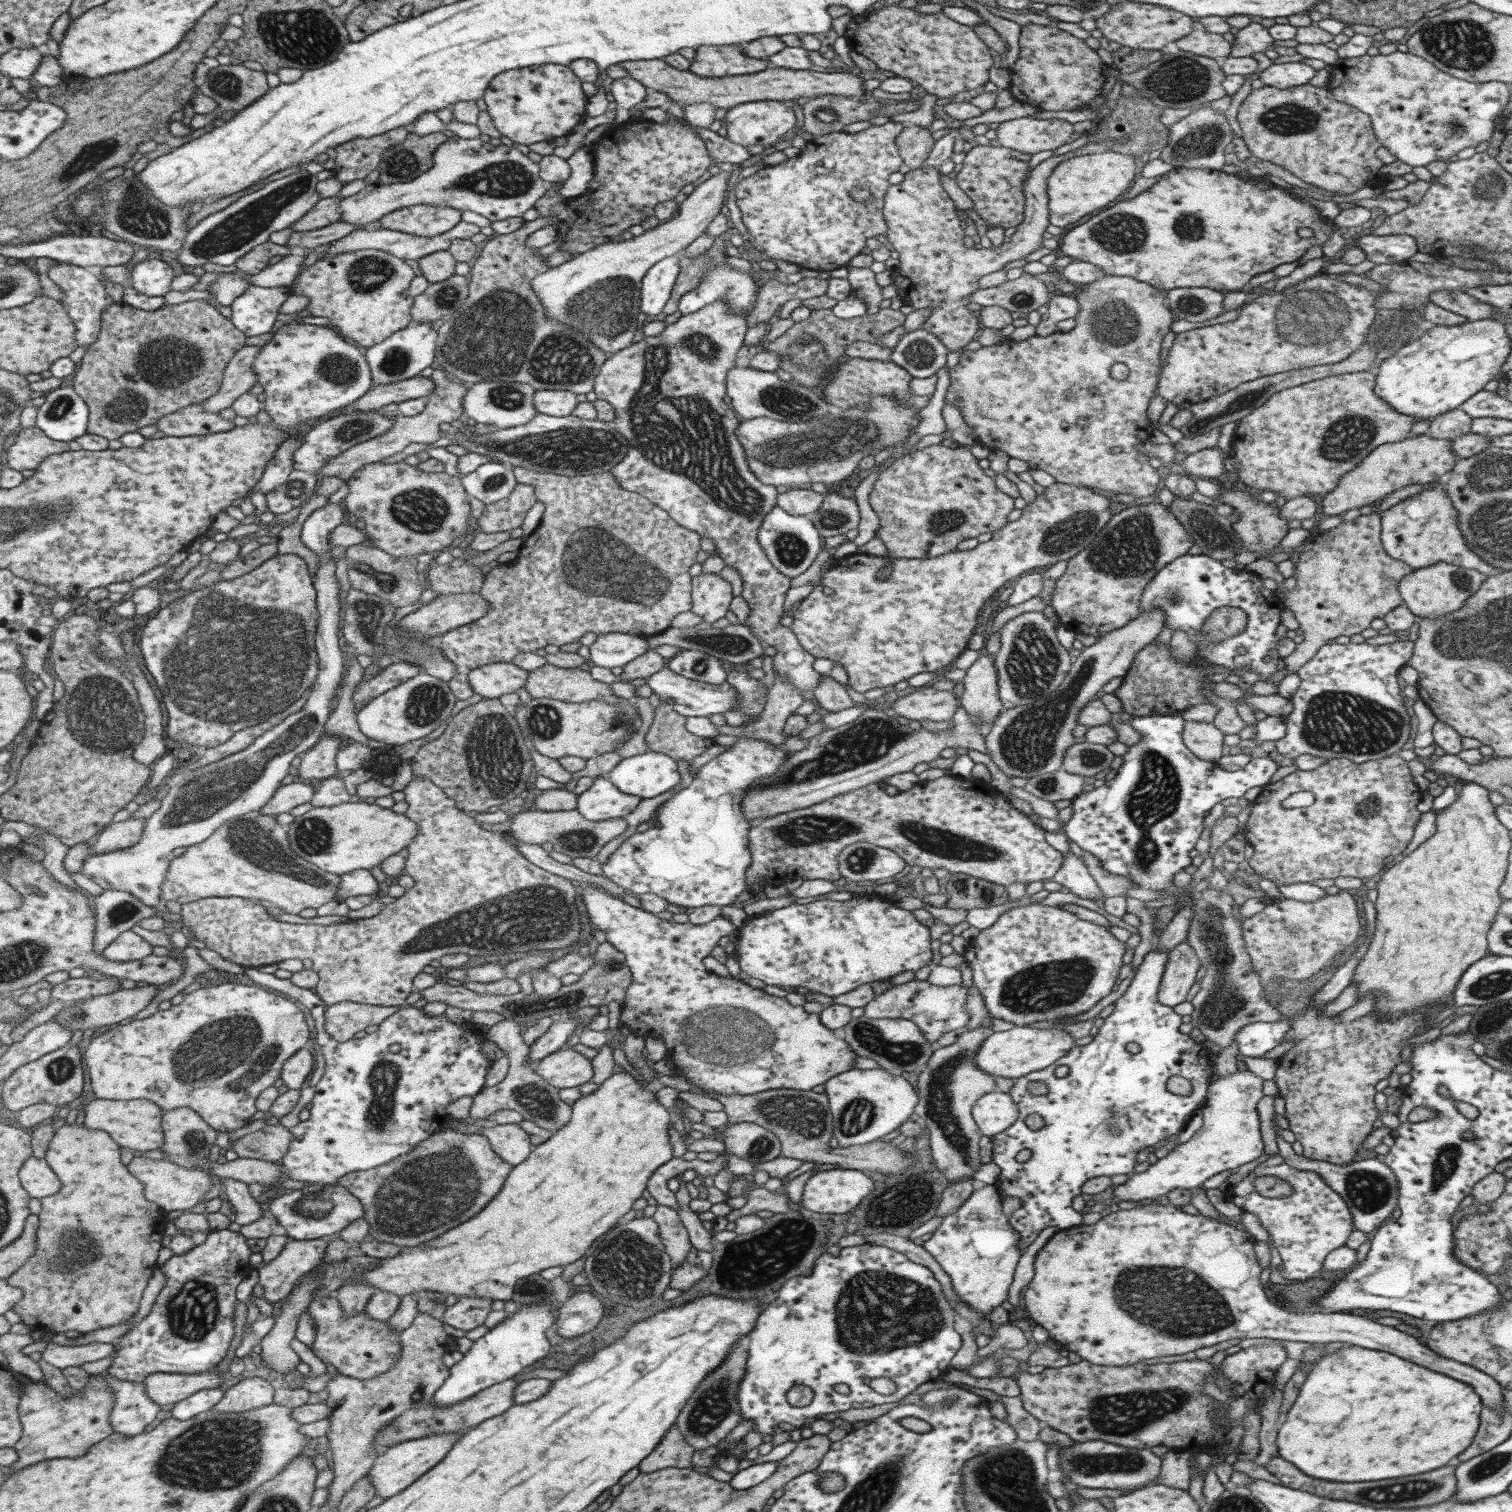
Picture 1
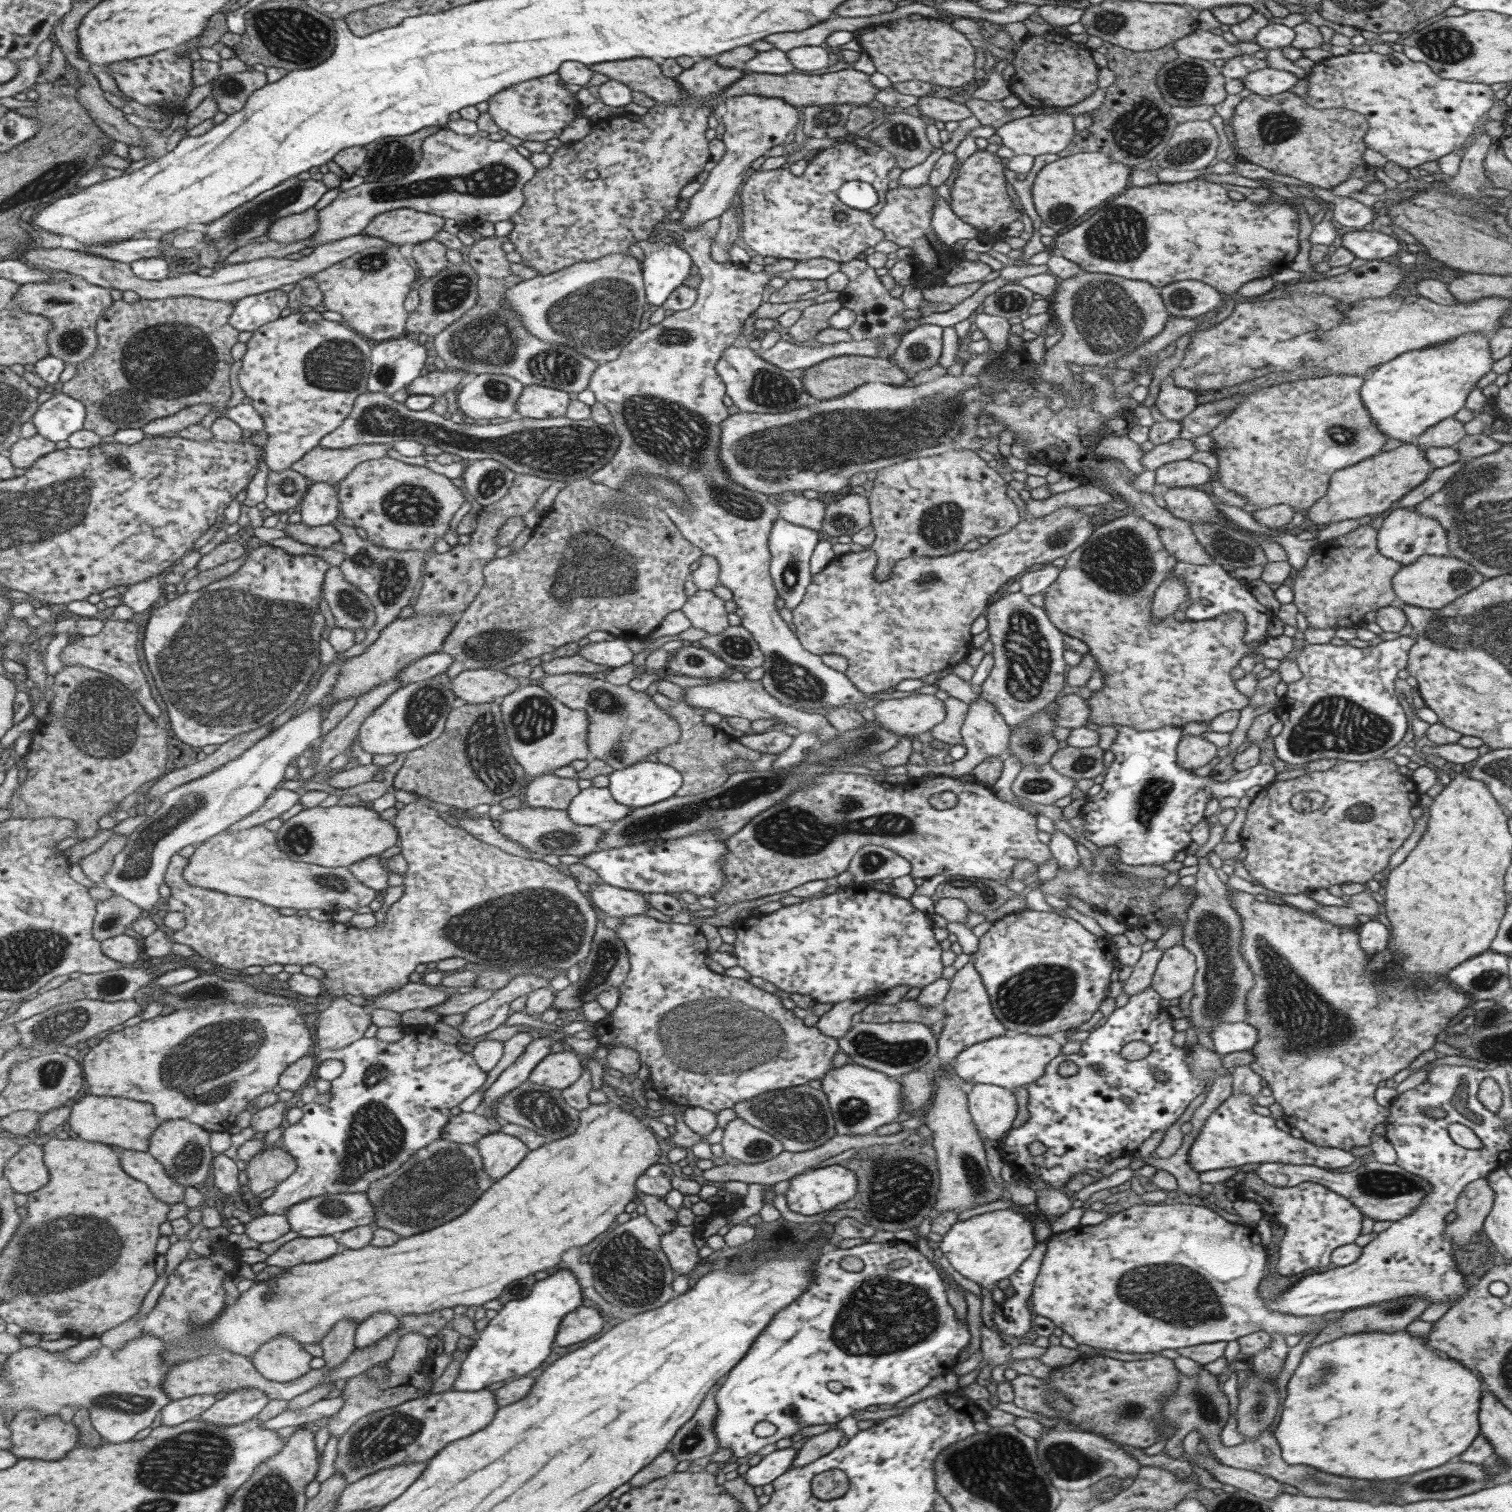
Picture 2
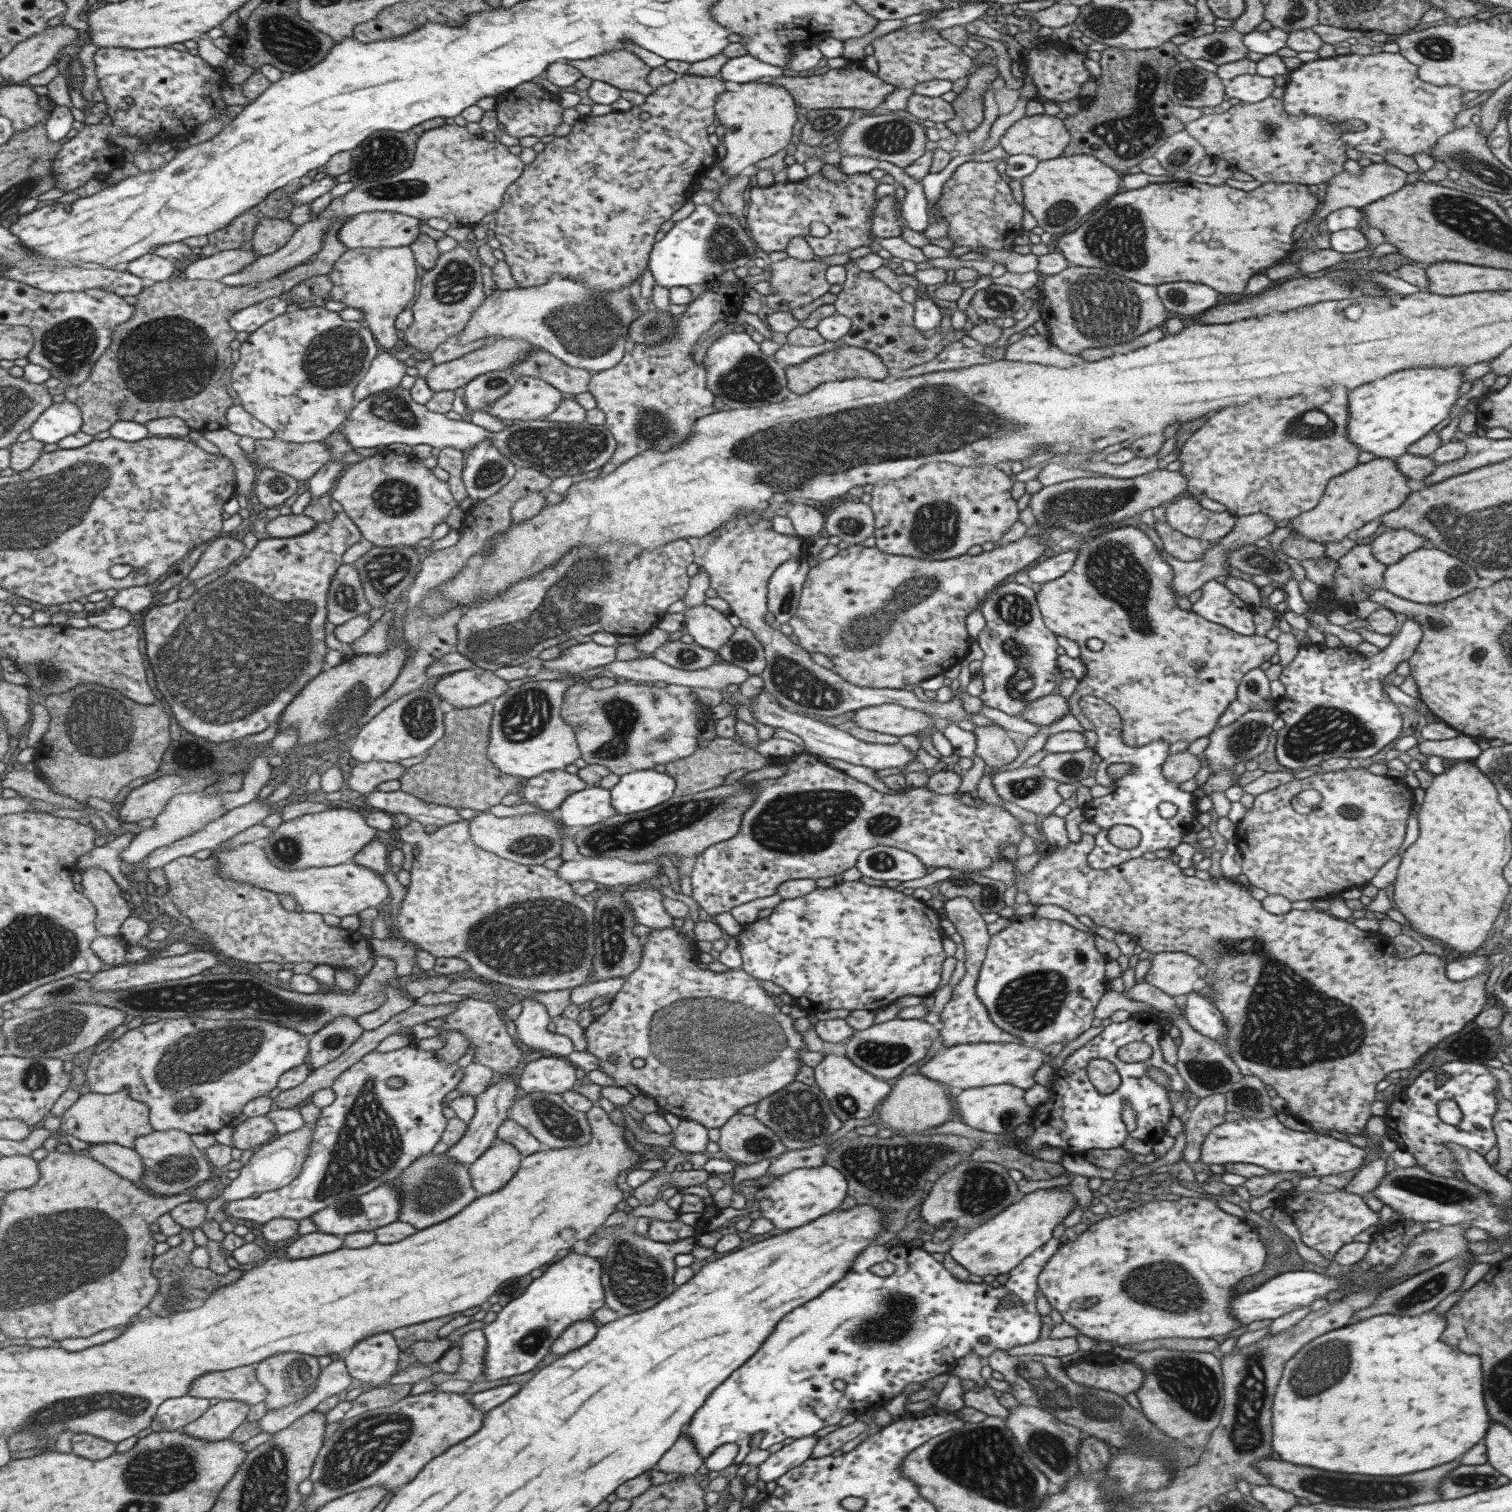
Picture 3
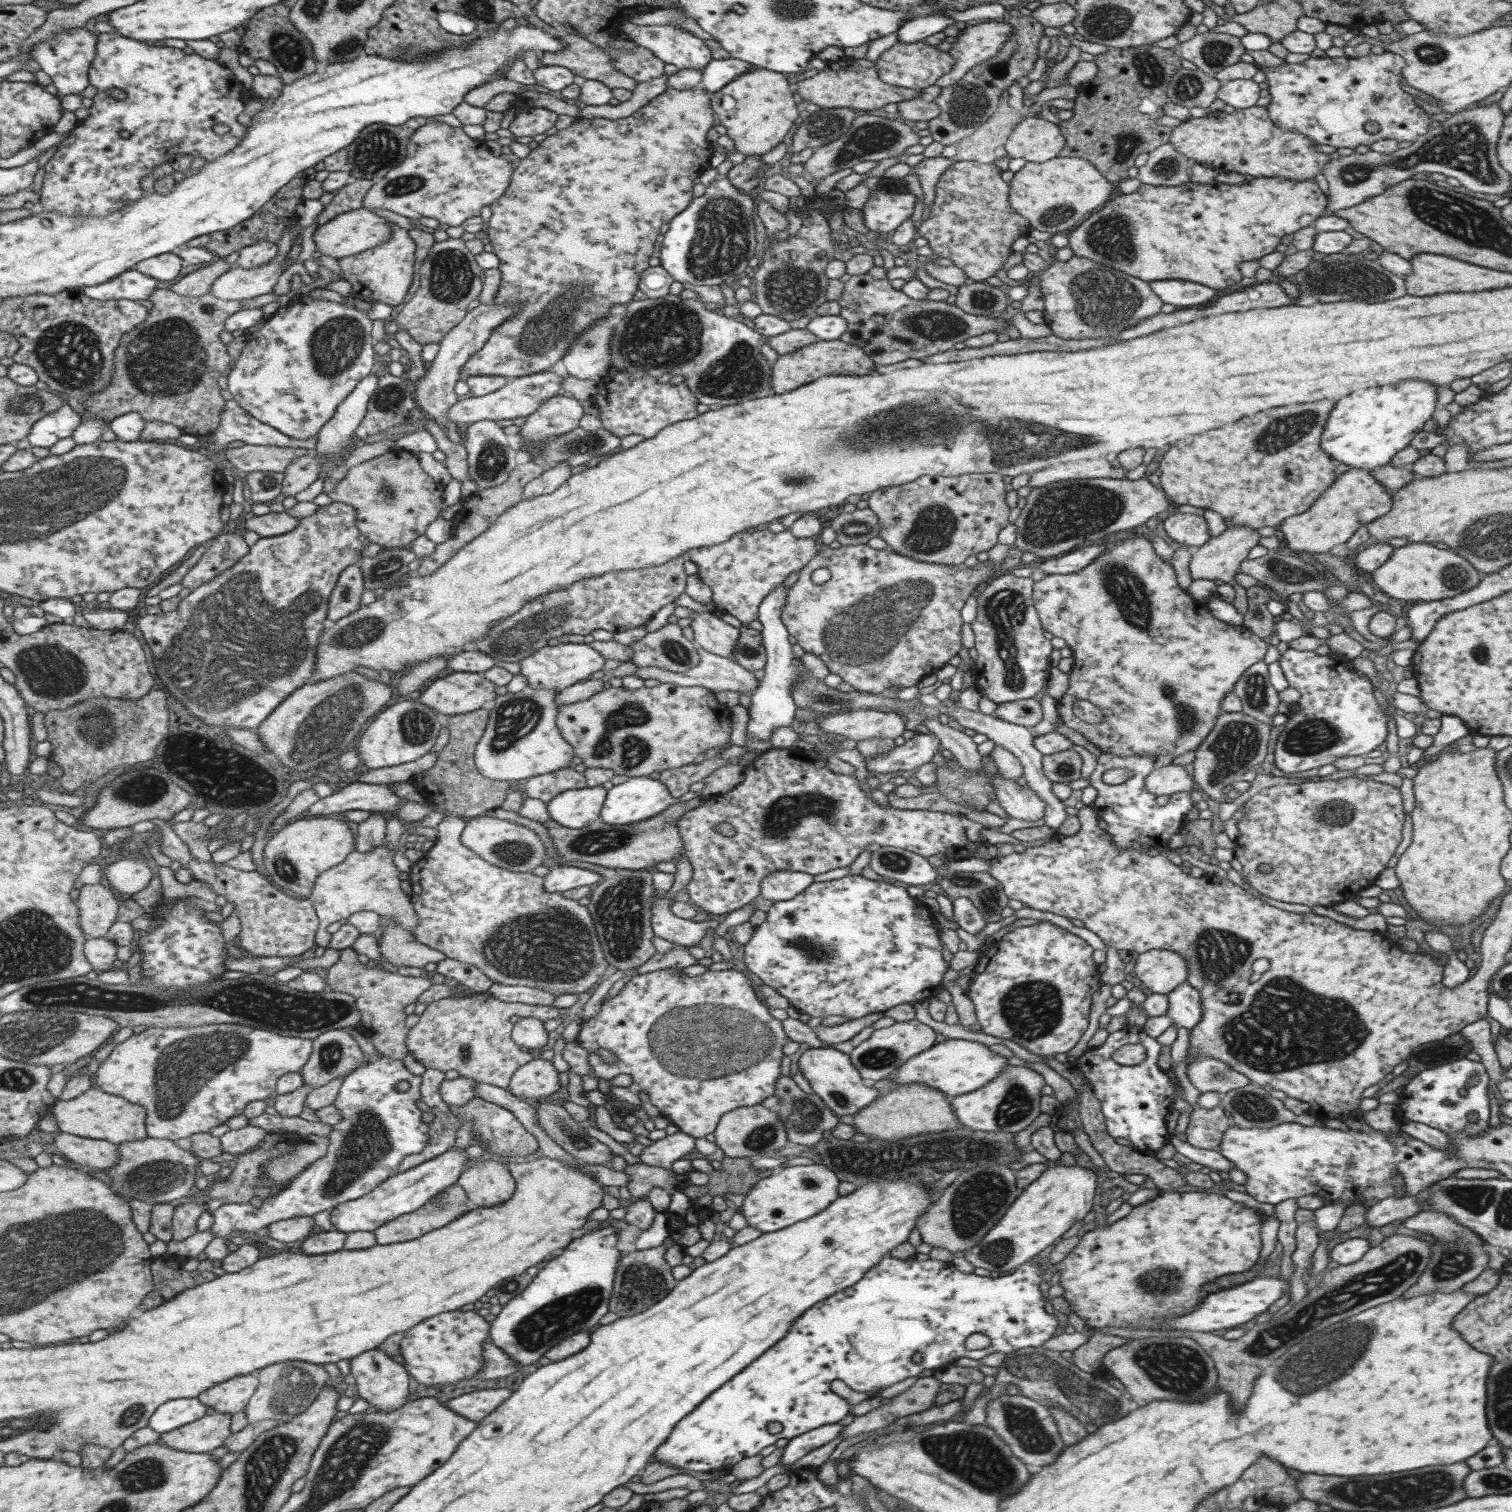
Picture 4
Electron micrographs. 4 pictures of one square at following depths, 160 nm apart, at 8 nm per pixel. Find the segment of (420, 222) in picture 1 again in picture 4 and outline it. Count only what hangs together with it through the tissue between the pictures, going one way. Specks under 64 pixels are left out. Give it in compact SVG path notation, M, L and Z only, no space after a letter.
M359 208L358 210L345 212L345 214L337 216L329 224L321 226L321 230L314 232L312 239L317 250L322 255L341 260L345 259L345 256L357 255L358 253L371 250L373 247L383 244L385 240L389 240L389 236L391 236L389 222L379 218L379 216L375 216L367 209Z

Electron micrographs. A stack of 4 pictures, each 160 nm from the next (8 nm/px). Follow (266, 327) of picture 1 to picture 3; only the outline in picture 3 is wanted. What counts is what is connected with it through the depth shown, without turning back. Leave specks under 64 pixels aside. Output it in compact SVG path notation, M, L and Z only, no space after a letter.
M277 296L254 304L231 317L230 325L238 332L253 333L267 325L270 320L284 315L290 310L290 301L280 300Z

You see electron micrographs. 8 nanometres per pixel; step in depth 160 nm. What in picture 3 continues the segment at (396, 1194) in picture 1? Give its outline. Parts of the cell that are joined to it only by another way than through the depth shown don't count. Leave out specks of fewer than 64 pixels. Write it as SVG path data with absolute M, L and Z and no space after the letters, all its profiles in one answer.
M446 1153L421 1154L419 1159L415 1159L407 1169L388 1183L393 1184L393 1188L401 1196L402 1206L396 1222L407 1222L407 1225L411 1224L416 1231L448 1220L478 1198L471 1188L468 1166L455 1163Z

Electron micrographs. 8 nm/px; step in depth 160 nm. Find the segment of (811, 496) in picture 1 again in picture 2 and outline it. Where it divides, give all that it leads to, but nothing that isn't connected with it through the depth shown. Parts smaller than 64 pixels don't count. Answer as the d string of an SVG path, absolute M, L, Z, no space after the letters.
M799 493L792 500L777 503L776 506L778 518L819 532L824 517L824 505L819 499L807 499Z

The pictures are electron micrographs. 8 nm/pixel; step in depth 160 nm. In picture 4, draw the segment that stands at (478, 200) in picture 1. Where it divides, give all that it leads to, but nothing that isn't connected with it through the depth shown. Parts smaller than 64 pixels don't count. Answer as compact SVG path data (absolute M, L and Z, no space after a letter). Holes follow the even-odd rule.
M429 121L413 131L403 160L372 183L365 197L361 199L361 208L388 210L416 221L421 217L433 218L439 224L448 227L460 226L468 218L479 217L482 207L498 201L499 196L507 189L510 176L513 174L513 164L512 158L491 155L484 141L470 139L461 127L449 126L440 121ZM289 252L253 269L235 266L215 280L210 292L221 300L249 300L269 294L284 272L282 266L287 256Z

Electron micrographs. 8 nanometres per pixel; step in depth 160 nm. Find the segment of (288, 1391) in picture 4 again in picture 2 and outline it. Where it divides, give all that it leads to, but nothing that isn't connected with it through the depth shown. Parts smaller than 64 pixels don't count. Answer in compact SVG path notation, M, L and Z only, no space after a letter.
M287 1336L270 1340L252 1358L257 1370L275 1382L291 1382L309 1374L311 1360L313 1356L301 1343Z

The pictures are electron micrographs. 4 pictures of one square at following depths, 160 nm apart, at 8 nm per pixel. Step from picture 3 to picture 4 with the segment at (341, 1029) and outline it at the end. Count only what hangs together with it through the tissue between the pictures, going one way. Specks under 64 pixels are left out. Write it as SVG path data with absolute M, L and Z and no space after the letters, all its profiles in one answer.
M330 1030L314 1039L312 1058L301 1071L304 1084L321 1088L366 1064L363 1053L351 1035Z

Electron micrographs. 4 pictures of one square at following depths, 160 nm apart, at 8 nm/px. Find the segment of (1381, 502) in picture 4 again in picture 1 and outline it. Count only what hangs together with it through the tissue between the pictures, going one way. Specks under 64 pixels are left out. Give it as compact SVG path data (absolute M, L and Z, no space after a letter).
M1429 435L1408 436L1395 443L1380 444L1367 456L1364 456L1357 467L1345 472L1337 481L1335 488L1322 495L1321 512L1327 516L1338 516L1361 508L1367 504L1374 506L1392 490L1399 490L1407 485L1425 485L1437 481L1439 477L1453 470L1456 456L1450 451L1451 440L1437 440Z

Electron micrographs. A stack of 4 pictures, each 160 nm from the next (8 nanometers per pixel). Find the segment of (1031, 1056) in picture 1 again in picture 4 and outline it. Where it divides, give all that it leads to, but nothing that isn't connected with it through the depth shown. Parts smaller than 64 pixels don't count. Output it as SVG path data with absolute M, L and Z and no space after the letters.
M946 1038L937 1044L933 1044L931 1048L909 1057L899 1068L895 1069L893 1078L896 1084L909 1084L911 1082L919 1082L919 1084L925 1084L942 1092L947 1096L955 1097L959 1095L965 1095L966 1092L971 1092L984 1084L987 1084L993 1077L996 1077L1005 1067L1009 1067L1005 1063L1005 1057L993 1053L989 1046L983 1045L976 1041L967 1041L963 1039L950 1039Z

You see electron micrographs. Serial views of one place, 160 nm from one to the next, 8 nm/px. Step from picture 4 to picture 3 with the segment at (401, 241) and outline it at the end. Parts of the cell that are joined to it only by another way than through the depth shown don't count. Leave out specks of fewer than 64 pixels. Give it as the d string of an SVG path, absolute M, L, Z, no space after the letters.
M408 246L382 248L381 250L346 251L328 275L333 282L326 300L342 302L347 308L356 308L363 312L360 319L365 328L371 330L373 337L383 349L397 349L397 330L394 326L395 316L403 310L413 298L417 268L413 254Z

